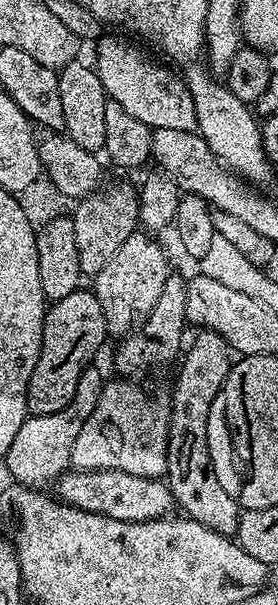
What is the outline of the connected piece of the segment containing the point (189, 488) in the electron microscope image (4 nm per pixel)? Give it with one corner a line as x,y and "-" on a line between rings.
201,329
196,334
193,344
184,348
181,368
173,383
173,399
169,409
169,450
165,453
169,462
167,482
176,506
182,507
188,518
199,521
199,525
207,529
215,529
215,533
233,537
237,533
242,508
221,484
213,468
213,455
209,452
209,414
229,376
231,348
229,342
215,331

